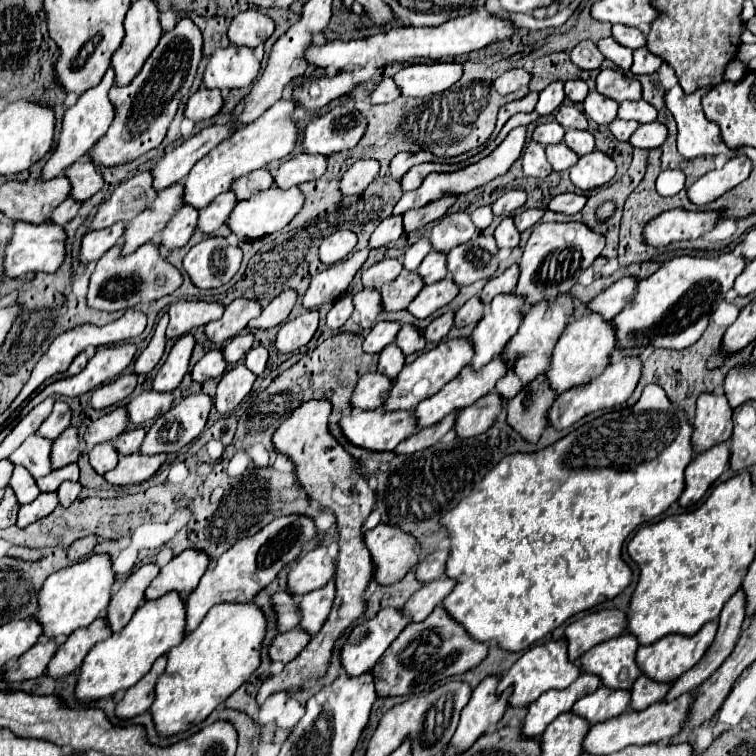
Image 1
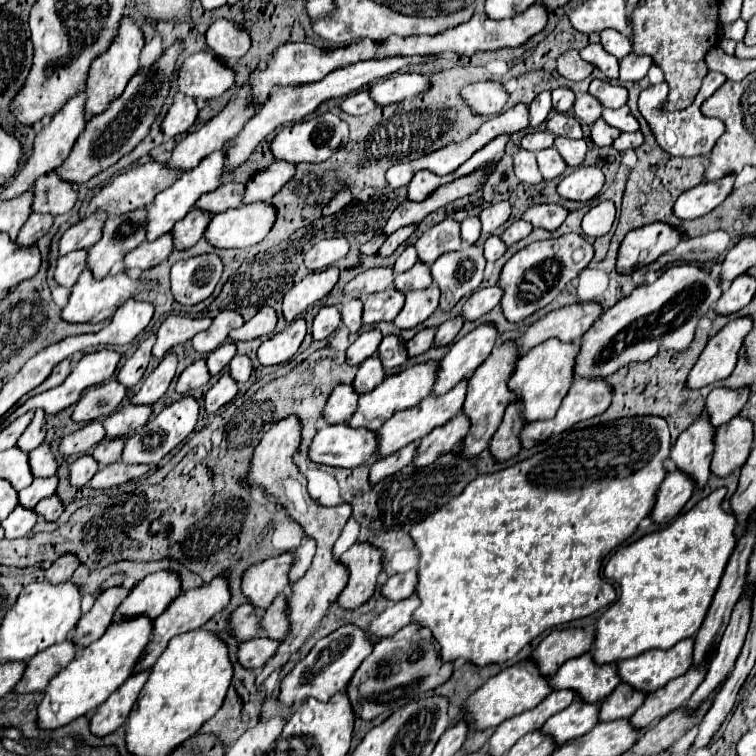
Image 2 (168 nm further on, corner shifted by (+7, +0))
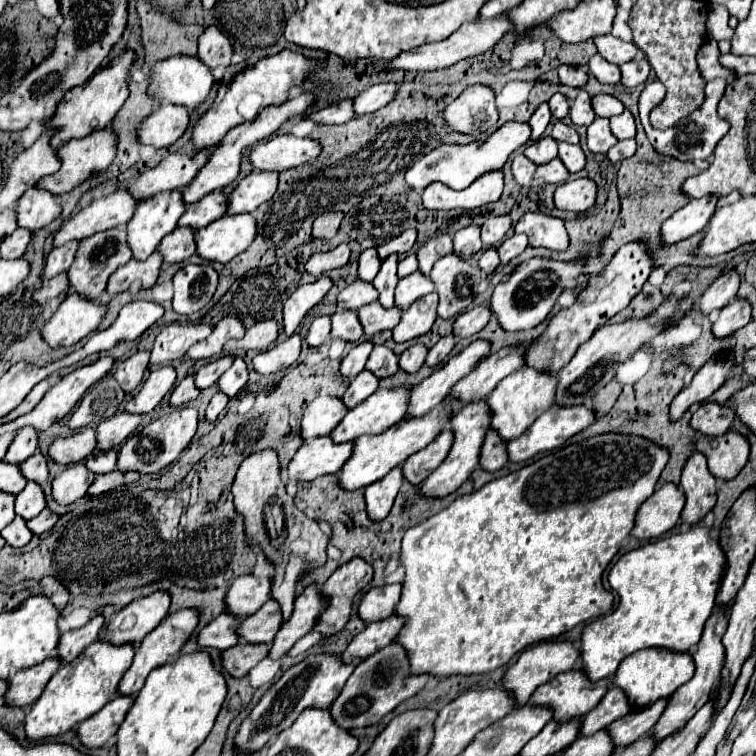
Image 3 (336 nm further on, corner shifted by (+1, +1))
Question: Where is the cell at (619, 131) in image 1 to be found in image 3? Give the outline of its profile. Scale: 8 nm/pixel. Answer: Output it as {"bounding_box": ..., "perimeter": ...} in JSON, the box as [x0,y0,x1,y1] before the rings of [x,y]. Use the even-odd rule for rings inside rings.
{"bounding_box":[587,117,617,153],"perimeter":[[[597,117],[589,127],[587,127],[587,147],[591,153],[607,153],[617,139],[609,133],[609,119]]]}

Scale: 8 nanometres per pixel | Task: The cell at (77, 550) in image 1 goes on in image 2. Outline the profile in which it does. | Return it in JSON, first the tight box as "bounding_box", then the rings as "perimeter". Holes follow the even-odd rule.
{"bounding_box":[45,554,79,582],"perimeter":[[[63,554],[49,568],[45,568],[45,580],[49,580],[49,582],[69,580],[77,566],[79,566],[79,558],[75,554]]]}

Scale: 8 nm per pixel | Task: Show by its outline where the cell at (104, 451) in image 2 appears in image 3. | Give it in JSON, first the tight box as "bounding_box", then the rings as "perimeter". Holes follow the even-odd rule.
{"bounding_box":[85,449,117,475],"perimeter":[[[113,449],[105,451],[101,455],[91,455],[85,459],[85,467],[89,471],[93,471],[95,475],[105,475],[105,473],[115,471],[115,463],[117,463],[117,453]]]}

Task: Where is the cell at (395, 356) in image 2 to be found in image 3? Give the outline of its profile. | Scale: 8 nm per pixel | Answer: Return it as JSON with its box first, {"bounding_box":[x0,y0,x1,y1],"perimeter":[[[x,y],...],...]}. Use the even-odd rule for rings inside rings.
{"bounding_box":[365,345,399,379],"perimeter":[[[375,345],[369,359],[367,359],[365,369],[371,371],[379,379],[391,377],[399,371],[397,369],[397,355],[391,349],[387,349],[385,345]]]}

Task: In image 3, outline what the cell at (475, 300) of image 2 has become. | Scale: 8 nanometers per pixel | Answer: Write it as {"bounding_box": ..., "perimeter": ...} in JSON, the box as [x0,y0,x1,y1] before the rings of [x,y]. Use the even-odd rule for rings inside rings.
{"bounding_box":[453,305,491,339],"perimeter":[[[475,305],[475,307],[467,309],[465,313],[457,315],[457,319],[453,323],[453,335],[459,339],[473,337],[489,323],[489,317],[491,317],[491,313],[489,313],[487,305]]]}

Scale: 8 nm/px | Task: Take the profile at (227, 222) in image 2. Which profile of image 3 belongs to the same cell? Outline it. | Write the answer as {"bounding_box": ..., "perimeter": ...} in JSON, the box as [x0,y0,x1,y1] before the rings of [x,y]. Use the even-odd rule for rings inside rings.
{"bounding_box":[195,215,255,263],"perimeter":[[[251,215],[219,217],[205,229],[195,231],[195,253],[207,263],[229,263],[253,243],[253,237],[255,221]]]}

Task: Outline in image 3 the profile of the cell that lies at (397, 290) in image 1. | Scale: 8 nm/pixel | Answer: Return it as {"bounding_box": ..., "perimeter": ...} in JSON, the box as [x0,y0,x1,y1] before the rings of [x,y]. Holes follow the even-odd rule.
{"bounding_box":[357,303,401,337],"perimeter":[[[369,303],[365,305],[365,309],[359,309],[357,313],[361,325],[363,325],[363,331],[367,337],[373,337],[381,331],[387,331],[387,329],[393,329],[397,323],[399,323],[399,317],[401,317],[401,311],[397,307],[393,309],[381,309],[381,305],[375,303]]]}

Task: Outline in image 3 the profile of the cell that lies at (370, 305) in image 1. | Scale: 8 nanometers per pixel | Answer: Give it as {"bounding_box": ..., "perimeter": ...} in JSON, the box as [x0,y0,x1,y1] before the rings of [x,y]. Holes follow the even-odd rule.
{"bounding_box":[331,309,363,343],"perimeter":[[[339,309],[331,317],[331,339],[343,339],[349,343],[357,343],[363,337],[361,323],[357,321],[357,313],[349,313]]]}

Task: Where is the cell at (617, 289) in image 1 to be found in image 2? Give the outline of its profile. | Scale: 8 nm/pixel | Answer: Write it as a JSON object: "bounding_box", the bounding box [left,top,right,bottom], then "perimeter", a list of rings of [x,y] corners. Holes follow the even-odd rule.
{"bounding_box":[517,302,603,354],"perimeter":[[[573,302],[559,310],[549,312],[541,320],[529,326],[529,330],[517,338],[521,354],[527,354],[533,346],[547,338],[561,338],[563,342],[579,342],[581,336],[591,328],[603,314],[599,302]]]}

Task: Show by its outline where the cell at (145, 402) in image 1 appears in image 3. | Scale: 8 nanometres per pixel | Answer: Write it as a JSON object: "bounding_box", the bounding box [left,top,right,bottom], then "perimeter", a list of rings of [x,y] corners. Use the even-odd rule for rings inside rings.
{"bounding_box":[95,413,143,451],"perimeter":[[[117,413],[109,419],[103,419],[95,425],[95,437],[97,437],[97,449],[109,451],[119,447],[141,423],[143,415],[131,415],[131,413]]]}

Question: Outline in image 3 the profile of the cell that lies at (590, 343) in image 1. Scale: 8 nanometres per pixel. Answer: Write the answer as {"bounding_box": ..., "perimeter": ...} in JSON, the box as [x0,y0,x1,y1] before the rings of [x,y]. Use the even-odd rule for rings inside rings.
{"bounding_box":[487,367,557,441],"perimeter":[[[521,367],[517,373],[511,373],[505,377],[497,389],[493,389],[487,397],[487,405],[491,411],[491,423],[489,429],[497,431],[503,441],[517,439],[521,433],[525,433],[533,421],[553,407],[553,387],[557,387],[557,375],[551,375],[547,371],[537,371],[531,367]]]}

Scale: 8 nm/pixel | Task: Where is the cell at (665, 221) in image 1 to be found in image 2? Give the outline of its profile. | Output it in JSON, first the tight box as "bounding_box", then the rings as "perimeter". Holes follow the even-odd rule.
{"bounding_box":[619,222,683,274],"perimeter":[[[651,222],[639,230],[633,230],[621,242],[619,270],[625,274],[627,270],[635,270],[637,266],[653,262],[661,254],[673,250],[683,240],[683,236],[683,232],[667,222]]]}

